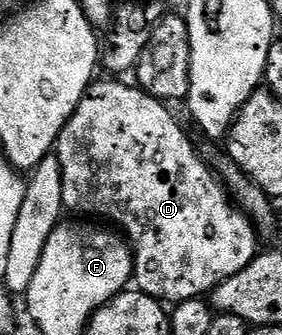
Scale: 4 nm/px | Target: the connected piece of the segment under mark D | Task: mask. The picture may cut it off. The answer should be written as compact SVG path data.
M99 78L92 83L59 135L57 155L61 162L63 207L68 213L84 212L87 218L104 216L112 220L107 221L112 225L120 224L115 226L125 233L135 253L133 284L138 291L160 302L206 297L221 282L233 278L255 260L257 229L246 212L229 198L216 173L203 165L204 157L171 117L167 109L170 107L164 101L150 96L134 83L106 79Z

